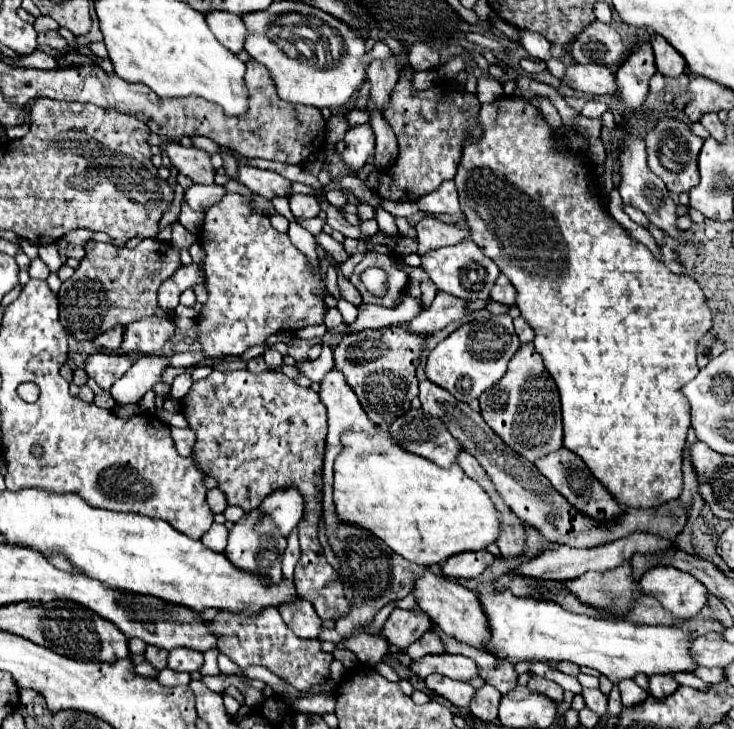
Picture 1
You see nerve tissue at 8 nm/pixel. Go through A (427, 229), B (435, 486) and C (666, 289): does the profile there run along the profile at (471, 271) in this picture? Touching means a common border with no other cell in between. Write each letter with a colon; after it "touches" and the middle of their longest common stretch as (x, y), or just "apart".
A: touches (444, 246)
B: apart
C: touches (485, 254)

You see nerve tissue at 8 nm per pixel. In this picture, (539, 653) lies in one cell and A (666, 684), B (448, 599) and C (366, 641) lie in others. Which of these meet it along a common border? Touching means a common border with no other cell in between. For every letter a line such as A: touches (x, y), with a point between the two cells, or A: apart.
A: touches (659, 673)
B: touches (487, 619)
C: apart

